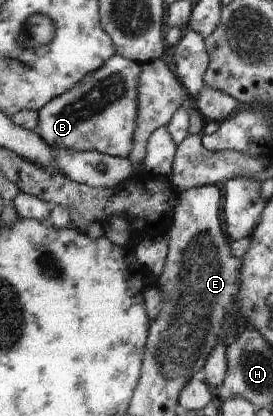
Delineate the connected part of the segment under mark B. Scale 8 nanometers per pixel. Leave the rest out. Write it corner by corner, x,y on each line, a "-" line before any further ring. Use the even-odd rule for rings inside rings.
115,53
99,70
91,71
71,90
38,110
38,135
52,149
97,151
112,157
127,158
132,149
138,115
137,87
141,69
141,63

